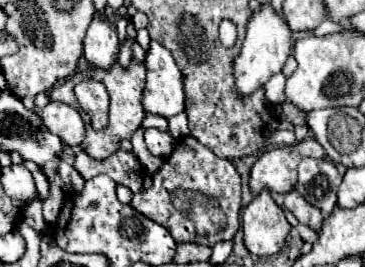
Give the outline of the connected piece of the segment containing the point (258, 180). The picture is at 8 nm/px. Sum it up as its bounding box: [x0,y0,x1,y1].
[249,139,325,195]

